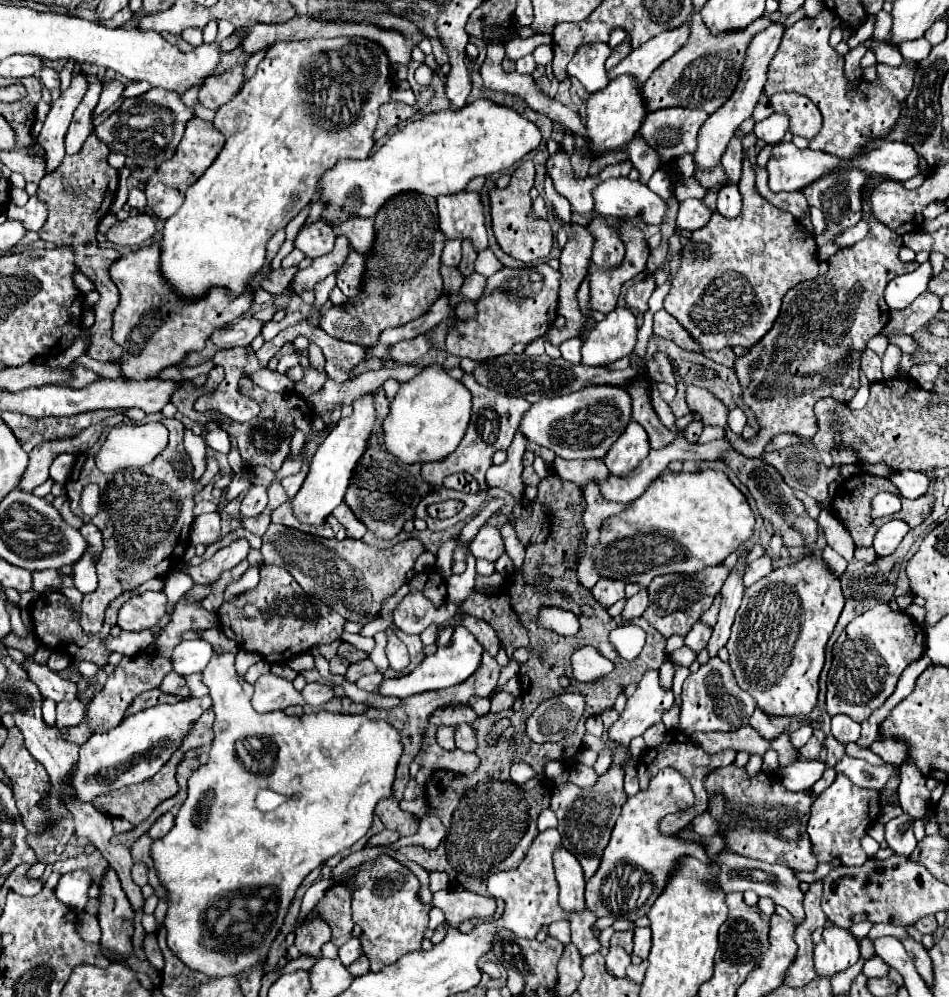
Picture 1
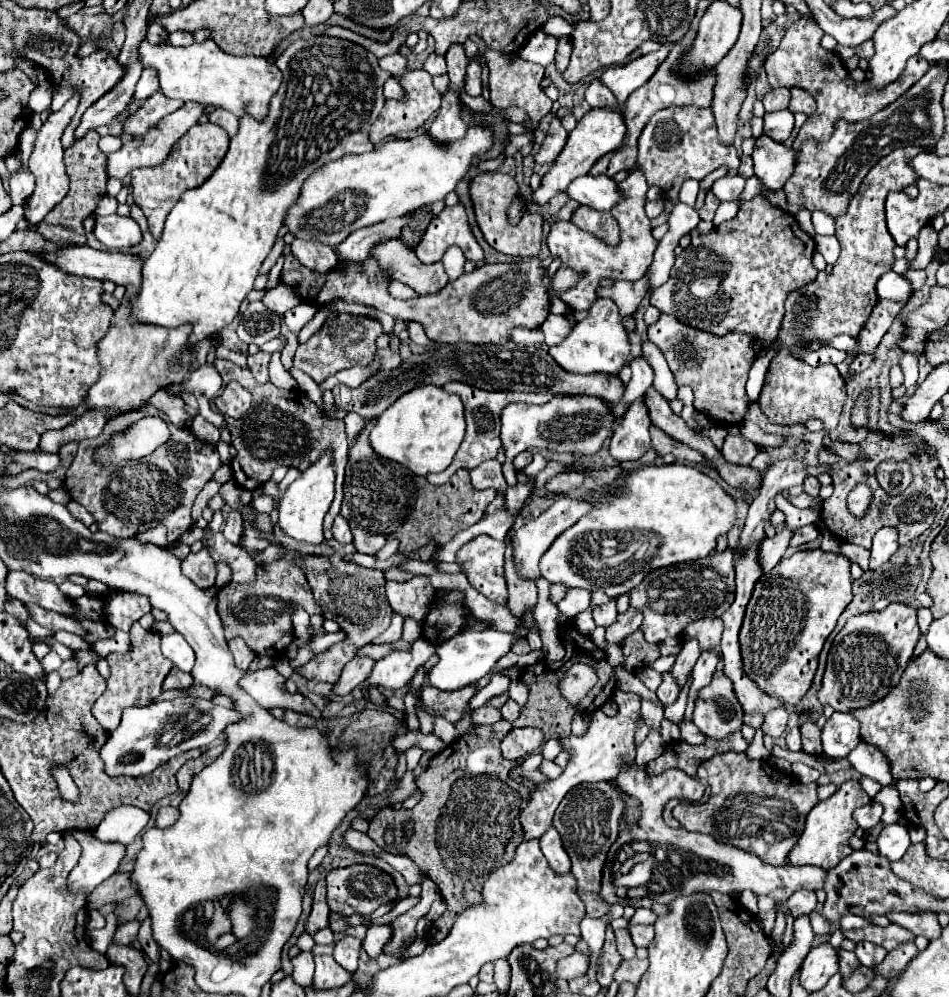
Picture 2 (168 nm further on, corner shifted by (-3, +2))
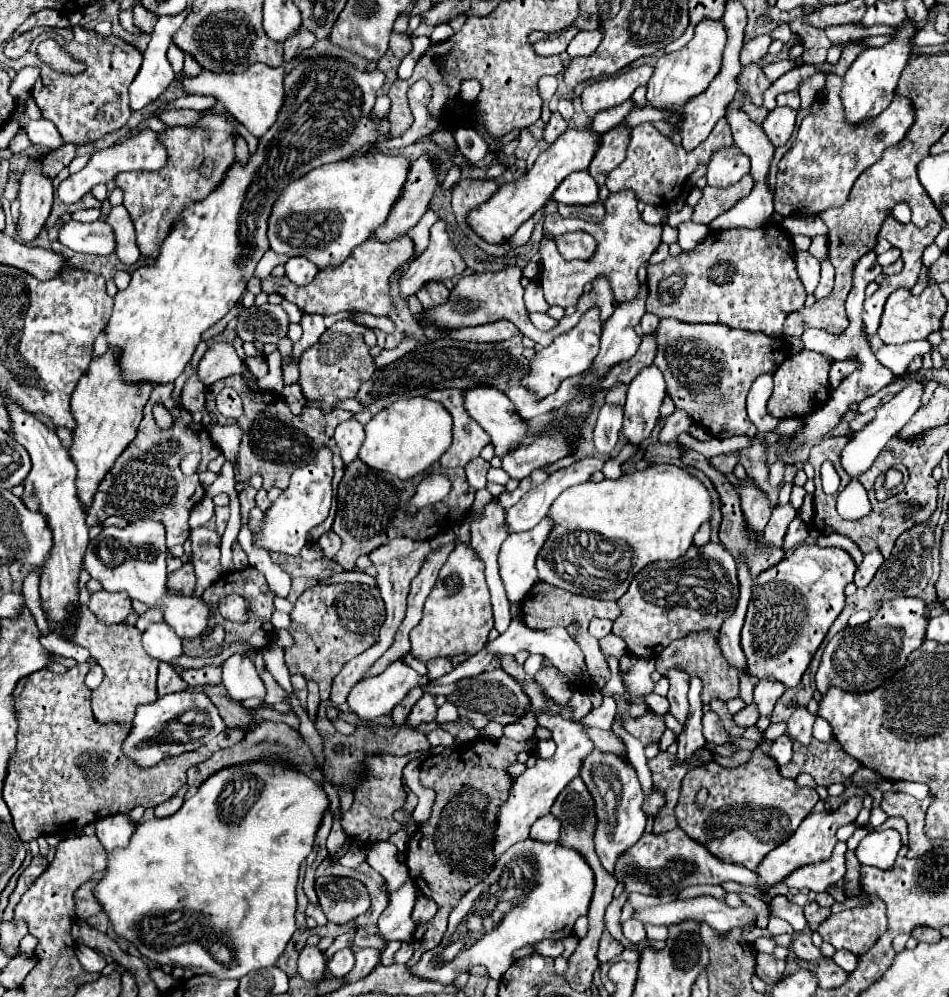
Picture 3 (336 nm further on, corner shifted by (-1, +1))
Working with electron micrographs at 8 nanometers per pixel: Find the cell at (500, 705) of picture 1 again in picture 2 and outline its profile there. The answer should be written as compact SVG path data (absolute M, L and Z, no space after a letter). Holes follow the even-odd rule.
M507 699L507 701L503 703L503 707L501 707L503 719L507 719L507 721L511 721L511 723L519 717L519 711L521 711L521 707L519 707L513 699Z

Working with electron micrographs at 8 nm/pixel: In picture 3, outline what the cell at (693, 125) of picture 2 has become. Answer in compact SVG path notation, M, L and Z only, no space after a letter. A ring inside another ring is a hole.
M721 118L717 122L717 126L713 128L713 132L709 134L709 138L697 146L693 152L685 152L681 146L675 146L671 140L667 140L667 136L663 136L655 126L651 124L641 124L631 128L631 136L629 136L629 146L627 146L627 156L625 160L607 176L607 188L609 192L621 192L621 190L631 190L635 192L635 198L645 202L645 204L653 204L653 206L667 206L671 204L675 198L681 196L683 184L685 180L695 172L697 164L703 162L707 164L707 160L711 158L711 152L715 152L715 148L723 148L723 146L731 146L731 130L725 118Z

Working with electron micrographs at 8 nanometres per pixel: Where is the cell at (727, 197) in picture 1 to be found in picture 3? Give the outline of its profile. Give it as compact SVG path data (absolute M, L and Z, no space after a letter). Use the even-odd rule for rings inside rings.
M735 144L719 148L711 154L711 160L707 164L707 184L719 184L721 188L727 188L727 184L735 184L735 180L747 172L749 160Z

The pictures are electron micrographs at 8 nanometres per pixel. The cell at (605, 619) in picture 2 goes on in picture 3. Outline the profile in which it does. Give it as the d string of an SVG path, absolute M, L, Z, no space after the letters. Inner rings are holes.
M595 618L595 620L589 624L589 634L595 636L595 638L603 638L603 636L607 636L607 634L611 632L611 626L613 626L613 622Z

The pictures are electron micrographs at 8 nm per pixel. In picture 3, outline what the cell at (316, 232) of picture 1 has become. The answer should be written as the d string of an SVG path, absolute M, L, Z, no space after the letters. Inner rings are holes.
M303 256L301 258L289 258L285 262L285 276L297 286L309 284L315 278L315 274L317 274L315 264L311 264L309 260L303 260Z

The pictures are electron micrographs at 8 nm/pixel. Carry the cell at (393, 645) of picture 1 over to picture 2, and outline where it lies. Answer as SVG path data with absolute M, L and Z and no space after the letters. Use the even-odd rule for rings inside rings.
M419 638L409 653L404 651L391 651L383 659L379 659L367 679L369 685L399 689L411 681L417 667L423 665L435 653L435 646Z

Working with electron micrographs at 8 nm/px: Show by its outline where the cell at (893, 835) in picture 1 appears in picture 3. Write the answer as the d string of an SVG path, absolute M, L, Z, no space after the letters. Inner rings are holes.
M883 830L883 832L869 832L855 850L855 856L861 864L875 866L887 870L895 864L897 852L901 848L901 838L897 830Z

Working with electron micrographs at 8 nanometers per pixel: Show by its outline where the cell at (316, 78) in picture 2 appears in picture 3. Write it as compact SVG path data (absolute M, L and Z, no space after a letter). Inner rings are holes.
M317 58L303 60L285 76L285 104L279 112L275 126L259 140L257 152L251 156L247 166L235 162L227 180L219 184L207 200L193 202L185 208L183 220L171 230L161 246L161 254L153 266L137 268L131 276L127 290L117 292L115 306L109 322L105 324L107 346L117 352L117 366L121 378L129 384L149 382L153 386L163 386L175 382L175 378L185 370L191 360L201 334L219 322L239 300L247 288L249 278L255 272L257 262L269 250L267 244L267 214L271 214L271 204L275 196L299 176L313 168L329 162L339 162L351 156L357 148L367 142L375 142L389 134L389 122L375 124L369 120L369 112L375 104L375 92L385 84L385 74L379 70L359 70L345 60Z

